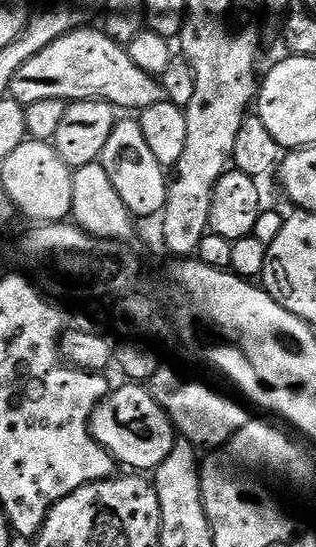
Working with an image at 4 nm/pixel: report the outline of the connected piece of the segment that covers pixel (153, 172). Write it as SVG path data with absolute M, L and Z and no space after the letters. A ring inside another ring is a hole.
M126 117L117 120L100 160L102 168L108 173L113 188L120 195L125 207L135 218L159 216L166 208L169 195L169 182L165 171L153 156L148 141L144 139L142 124L139 120Z

